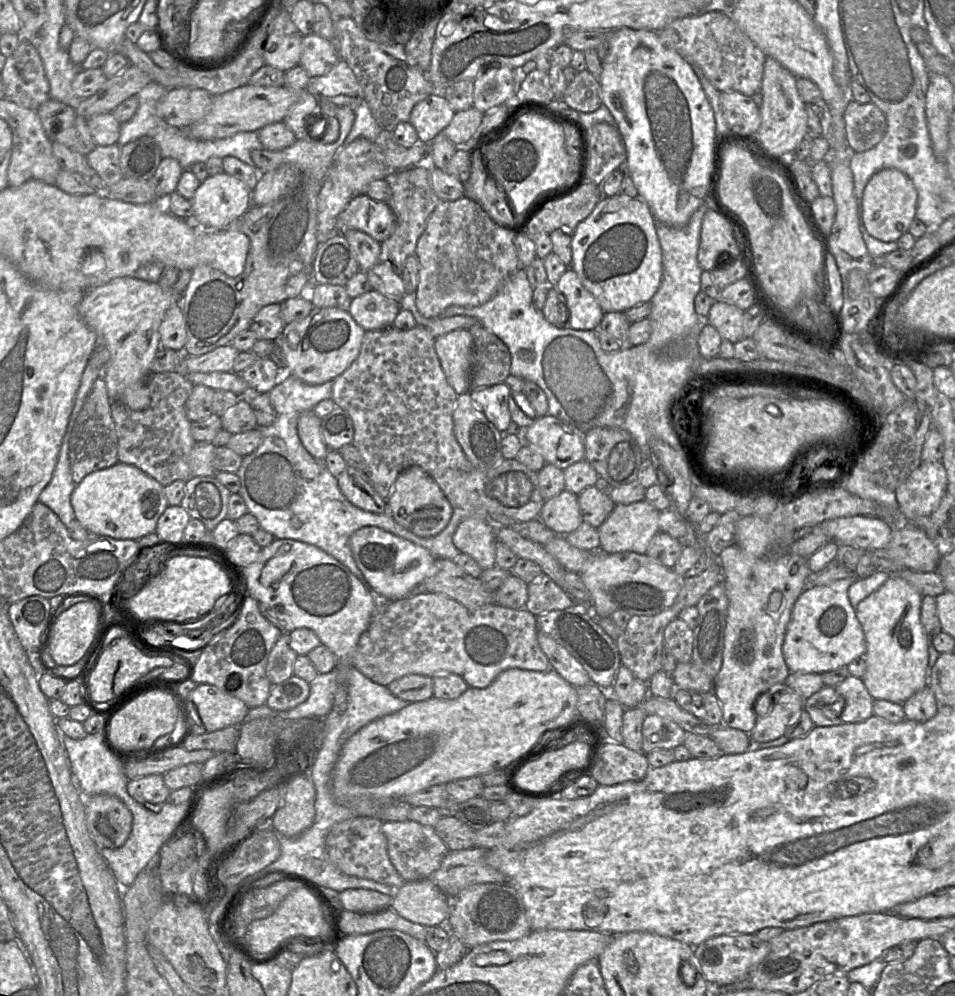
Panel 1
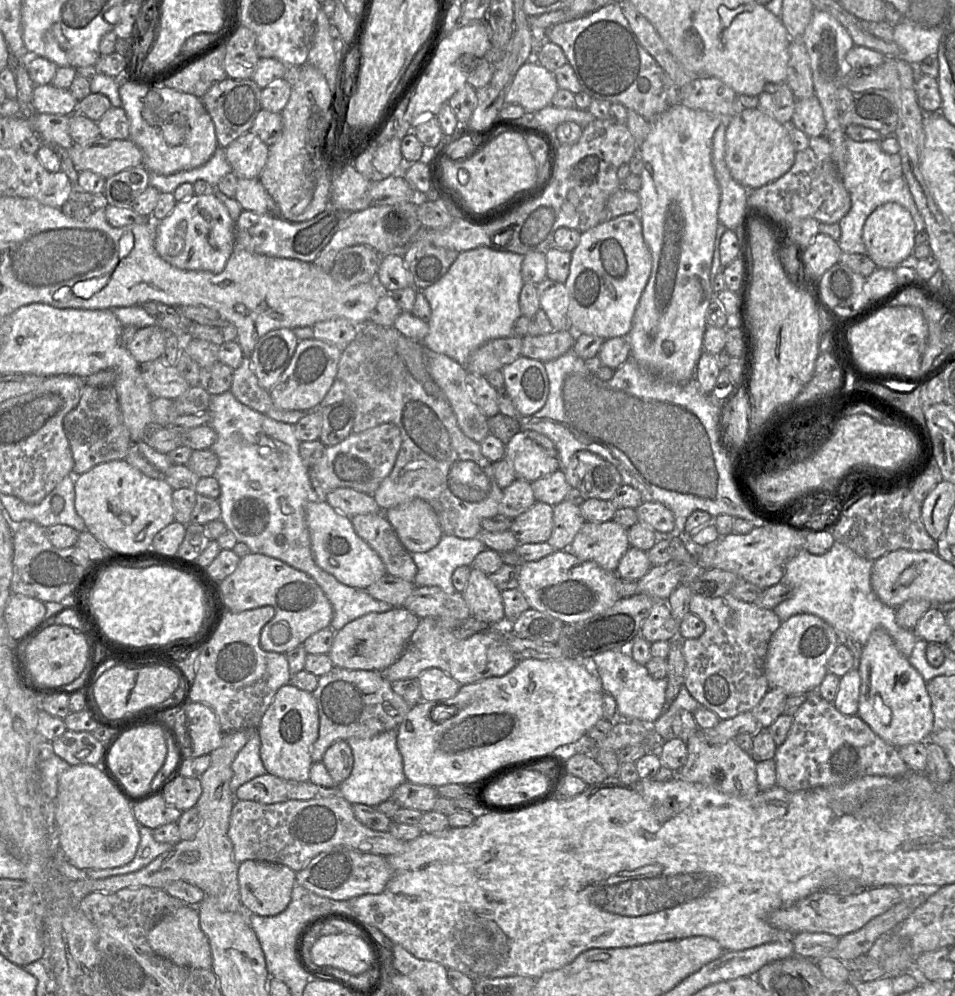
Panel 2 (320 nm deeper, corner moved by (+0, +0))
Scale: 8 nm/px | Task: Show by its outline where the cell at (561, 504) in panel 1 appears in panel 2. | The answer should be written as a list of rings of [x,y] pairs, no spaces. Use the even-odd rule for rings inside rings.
[[[536,501],[512,520],[509,531],[519,544],[547,542],[553,529],[553,508],[547,503]]]

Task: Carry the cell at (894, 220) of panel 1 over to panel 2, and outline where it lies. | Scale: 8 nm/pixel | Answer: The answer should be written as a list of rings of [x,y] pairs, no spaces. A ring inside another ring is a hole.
[[[887,202],[878,206],[866,219],[862,238],[866,255],[877,268],[897,268],[903,260],[912,254],[915,245],[915,224],[910,212],[896,202]]]

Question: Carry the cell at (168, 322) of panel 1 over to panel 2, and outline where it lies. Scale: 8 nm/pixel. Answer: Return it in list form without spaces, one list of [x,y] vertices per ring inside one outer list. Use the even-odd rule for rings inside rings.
[[[159,324],[147,326],[138,329],[125,347],[139,364],[153,361],[163,354],[168,335]]]

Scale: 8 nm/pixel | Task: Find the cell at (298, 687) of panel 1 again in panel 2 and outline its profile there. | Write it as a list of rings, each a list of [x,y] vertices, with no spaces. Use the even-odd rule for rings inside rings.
[[[291,683],[282,686],[263,715],[257,731],[261,739],[260,757],[267,773],[285,780],[309,781],[312,747],[319,735],[319,711],[312,693]]]

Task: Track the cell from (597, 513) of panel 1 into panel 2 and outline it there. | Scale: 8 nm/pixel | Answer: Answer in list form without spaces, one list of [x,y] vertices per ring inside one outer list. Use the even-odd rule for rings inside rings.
[[[563,500],[553,508],[553,529],[547,542],[556,551],[569,549],[576,534],[585,522],[580,507]]]

